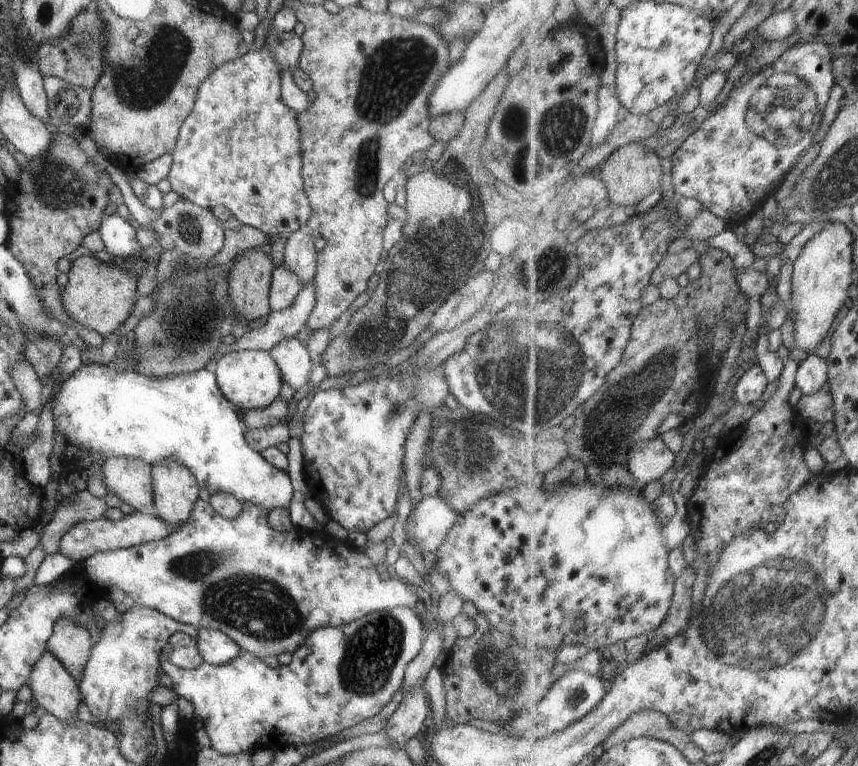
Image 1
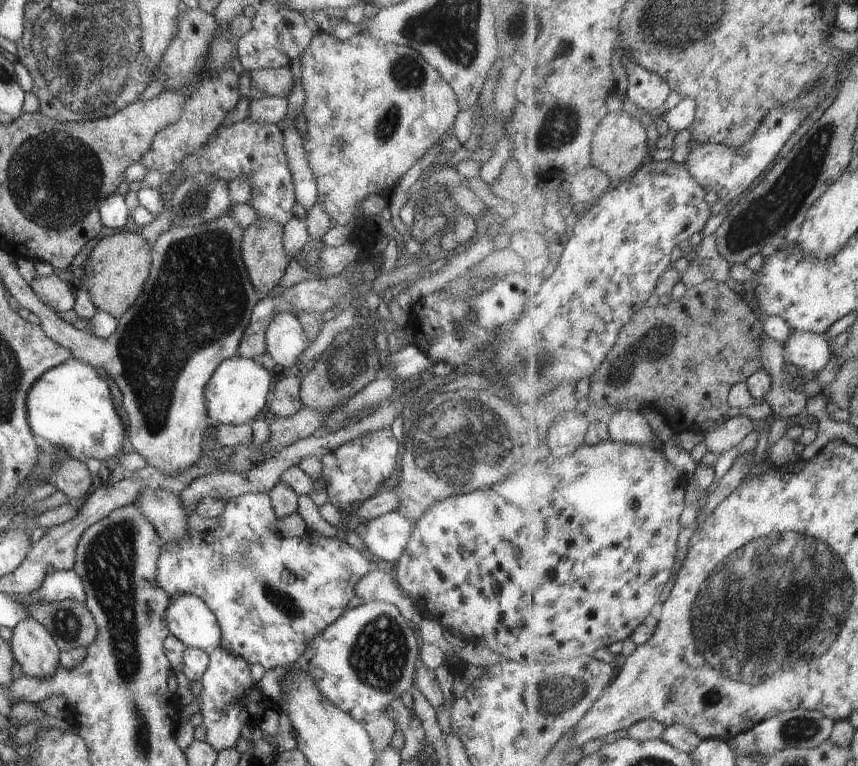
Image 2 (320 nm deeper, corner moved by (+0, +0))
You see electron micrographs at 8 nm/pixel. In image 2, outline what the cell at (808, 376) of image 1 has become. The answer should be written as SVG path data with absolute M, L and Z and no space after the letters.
M797 331L784 344L786 363L798 369L816 372L819 375L831 362L836 353L831 352L830 344L823 335Z

